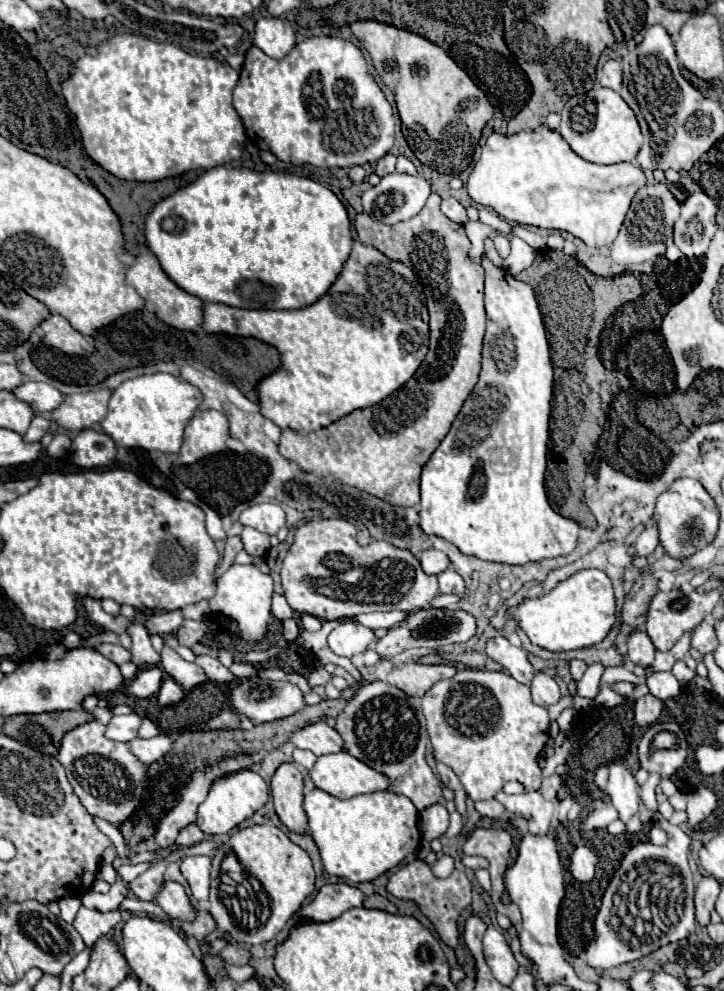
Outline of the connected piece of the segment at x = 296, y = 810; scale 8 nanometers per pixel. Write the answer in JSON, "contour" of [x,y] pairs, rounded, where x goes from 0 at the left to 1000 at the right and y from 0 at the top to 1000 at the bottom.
{"contour":[[[391,770],[374,788],[374,800],[380,808],[380,820],[388,830],[410,843],[421,843],[427,839],[427,826],[419,818],[419,784],[416,778]]]}

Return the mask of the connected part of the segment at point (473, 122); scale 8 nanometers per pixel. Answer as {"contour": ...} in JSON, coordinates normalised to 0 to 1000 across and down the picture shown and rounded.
{"contour":[[[490,21],[482,27],[510,51],[532,86],[546,94],[557,138],[573,158],[606,175],[628,177],[645,171],[653,150],[664,140],[664,132],[681,118],[675,98],[615,53],[612,47],[593,39],[523,21]]]}

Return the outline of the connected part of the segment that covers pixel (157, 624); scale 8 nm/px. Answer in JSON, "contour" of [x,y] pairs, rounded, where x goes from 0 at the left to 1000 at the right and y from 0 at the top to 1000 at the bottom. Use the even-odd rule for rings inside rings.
{"contour":[[[236,617],[236,619],[214,619],[203,627],[203,637],[206,639],[220,639],[220,641],[239,641],[253,629],[253,619],[250,617]]]}

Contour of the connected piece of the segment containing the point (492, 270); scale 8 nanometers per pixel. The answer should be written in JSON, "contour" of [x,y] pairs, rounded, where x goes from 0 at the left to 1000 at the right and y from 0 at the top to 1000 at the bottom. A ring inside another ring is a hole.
{"contour":[[[670,255],[664,265],[670,271],[673,312],[667,370],[656,393],[637,411],[617,441],[584,471],[579,530],[590,540],[606,540],[634,552],[640,560],[653,560],[684,568],[725,570],[733,566],[789,558],[797,550],[800,530],[791,524],[764,516],[753,499],[750,477],[756,471],[764,368],[742,302],[731,286],[714,284],[695,269],[681,267]]]}

